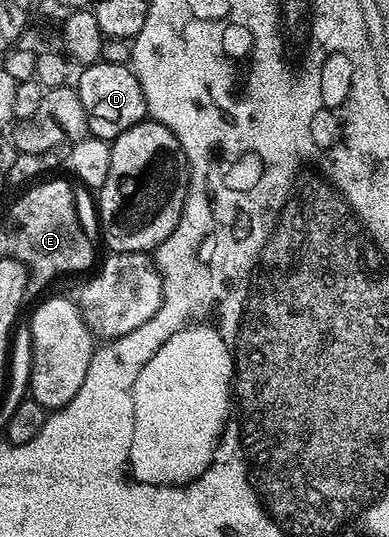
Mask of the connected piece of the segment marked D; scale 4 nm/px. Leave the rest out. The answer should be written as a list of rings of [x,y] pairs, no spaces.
[[[100,60],[86,65],[75,89],[83,106],[88,133],[94,138],[112,140],[127,132],[127,128],[146,121],[143,88],[139,88],[139,80],[128,65],[120,66]]]

